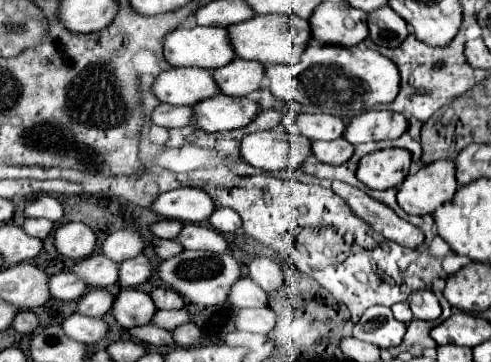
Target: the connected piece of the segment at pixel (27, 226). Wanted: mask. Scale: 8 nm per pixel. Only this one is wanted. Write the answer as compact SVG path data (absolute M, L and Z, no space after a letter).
M27 218L23 224L23 230L27 234L33 234L35 238L45 240L49 236L49 232L53 230L53 222L45 220L45 218Z

